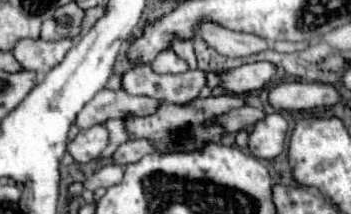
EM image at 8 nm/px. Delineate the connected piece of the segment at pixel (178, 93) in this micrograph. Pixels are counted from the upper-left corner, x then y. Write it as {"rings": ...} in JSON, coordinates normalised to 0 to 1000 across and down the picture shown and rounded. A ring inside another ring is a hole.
{"rings":[[[393,290],[376,327],[348,346],[348,421],[376,449],[422,449],[462,477],[530,486],[558,458],[587,402],[575,327],[536,327],[519,346],[444,346],[427,299]]]}

